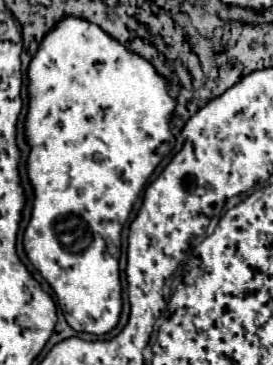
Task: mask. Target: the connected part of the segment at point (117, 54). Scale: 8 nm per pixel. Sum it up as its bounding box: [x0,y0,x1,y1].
[23,17,177,335]

